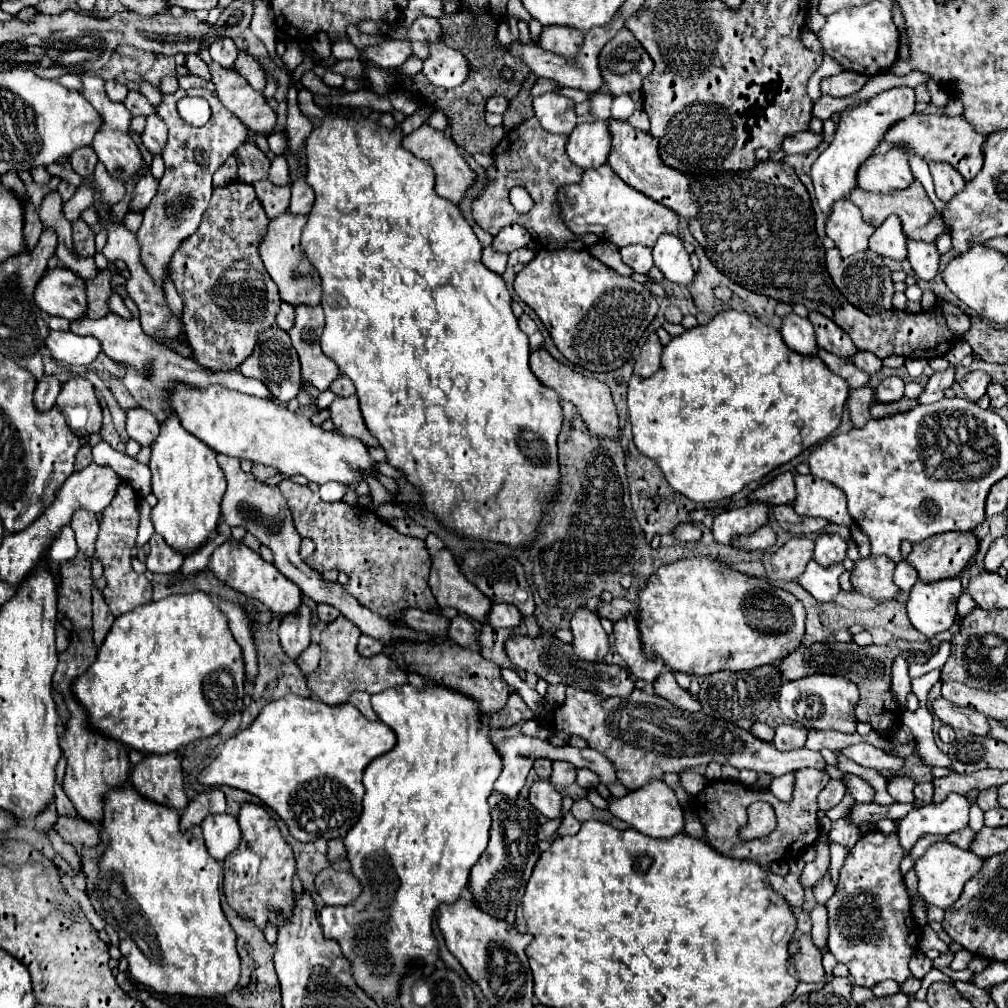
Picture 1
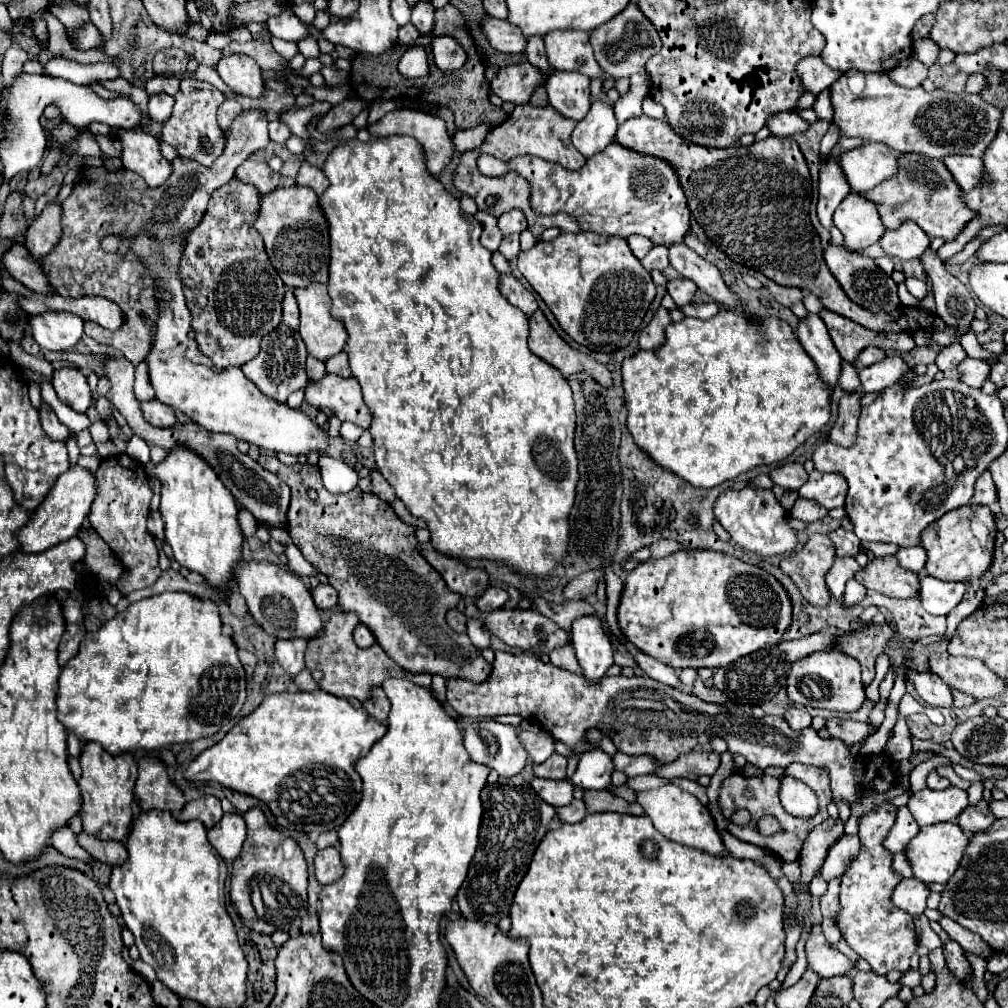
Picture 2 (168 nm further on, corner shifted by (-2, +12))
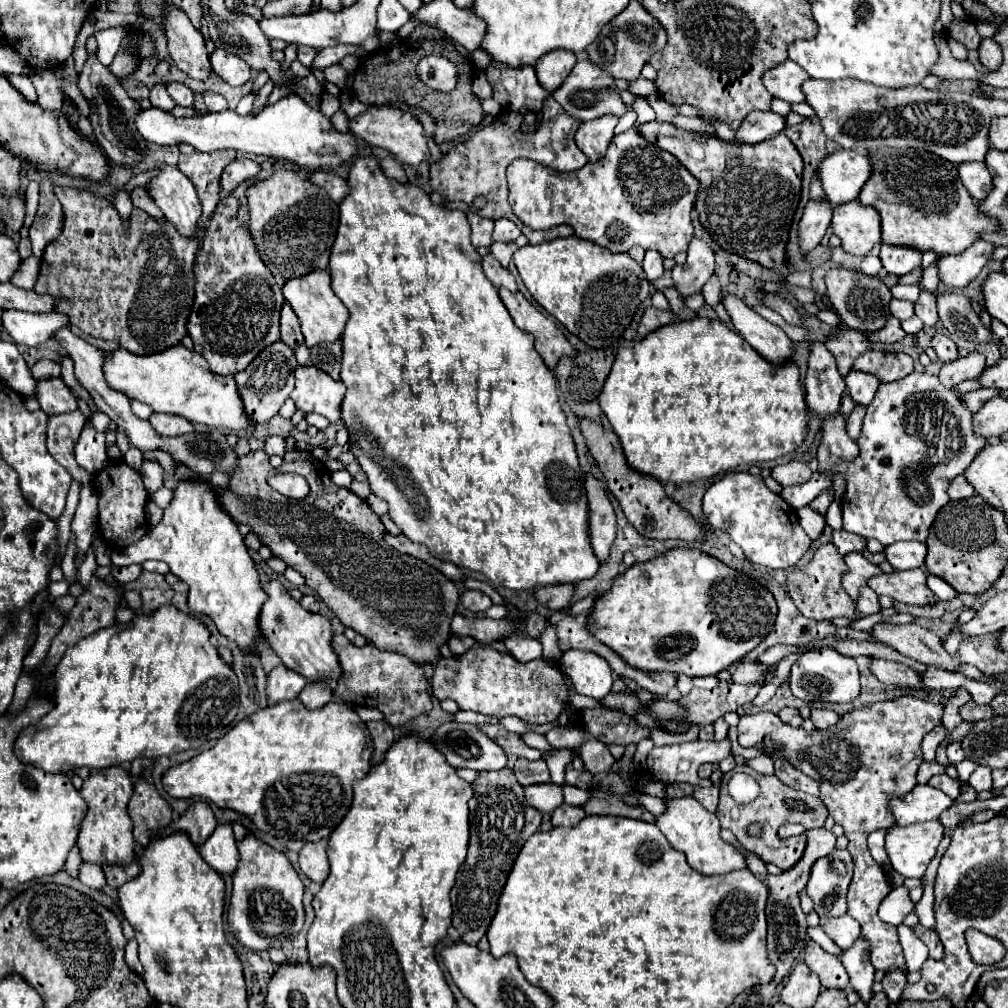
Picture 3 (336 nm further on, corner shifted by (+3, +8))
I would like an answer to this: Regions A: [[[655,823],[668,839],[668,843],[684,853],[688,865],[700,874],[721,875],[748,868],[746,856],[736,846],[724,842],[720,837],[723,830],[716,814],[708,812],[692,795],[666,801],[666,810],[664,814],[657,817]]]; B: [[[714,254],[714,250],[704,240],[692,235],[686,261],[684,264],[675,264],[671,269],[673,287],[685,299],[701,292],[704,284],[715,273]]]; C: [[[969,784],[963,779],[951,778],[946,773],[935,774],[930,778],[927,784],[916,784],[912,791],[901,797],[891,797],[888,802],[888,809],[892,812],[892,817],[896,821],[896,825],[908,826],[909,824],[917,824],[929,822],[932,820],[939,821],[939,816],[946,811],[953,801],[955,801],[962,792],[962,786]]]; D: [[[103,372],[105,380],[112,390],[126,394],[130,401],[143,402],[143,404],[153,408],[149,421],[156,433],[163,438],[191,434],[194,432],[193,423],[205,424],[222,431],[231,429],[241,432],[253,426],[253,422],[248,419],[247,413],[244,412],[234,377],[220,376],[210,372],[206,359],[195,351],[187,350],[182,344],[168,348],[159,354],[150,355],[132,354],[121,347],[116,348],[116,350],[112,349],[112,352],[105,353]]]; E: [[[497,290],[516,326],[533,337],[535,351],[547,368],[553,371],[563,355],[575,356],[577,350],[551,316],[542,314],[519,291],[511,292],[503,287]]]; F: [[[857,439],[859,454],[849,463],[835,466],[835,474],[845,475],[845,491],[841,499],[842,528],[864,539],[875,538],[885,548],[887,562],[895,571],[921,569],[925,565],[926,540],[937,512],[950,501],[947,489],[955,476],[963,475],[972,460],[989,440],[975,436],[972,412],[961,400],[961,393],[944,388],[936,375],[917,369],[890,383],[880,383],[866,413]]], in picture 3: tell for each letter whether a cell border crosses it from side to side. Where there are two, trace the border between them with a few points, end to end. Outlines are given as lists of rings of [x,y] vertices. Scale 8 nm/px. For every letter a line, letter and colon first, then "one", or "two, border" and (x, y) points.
A: one
B: one
C: two, border (927, 783), (933, 787), (938, 787), (953, 800)
D: two, border (153, 413), (163, 412), (181, 415), (193, 422)
E: one
F: two, border (924, 542), (900, 540), (887, 547)

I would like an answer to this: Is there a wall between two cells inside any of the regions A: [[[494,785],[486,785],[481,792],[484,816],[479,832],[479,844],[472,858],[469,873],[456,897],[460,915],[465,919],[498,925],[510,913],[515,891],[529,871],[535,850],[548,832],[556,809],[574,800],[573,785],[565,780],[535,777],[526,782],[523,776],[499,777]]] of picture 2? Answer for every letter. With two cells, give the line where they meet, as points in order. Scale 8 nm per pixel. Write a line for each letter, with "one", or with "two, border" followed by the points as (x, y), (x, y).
A: two, border (530, 782), (532, 789), (555, 809)

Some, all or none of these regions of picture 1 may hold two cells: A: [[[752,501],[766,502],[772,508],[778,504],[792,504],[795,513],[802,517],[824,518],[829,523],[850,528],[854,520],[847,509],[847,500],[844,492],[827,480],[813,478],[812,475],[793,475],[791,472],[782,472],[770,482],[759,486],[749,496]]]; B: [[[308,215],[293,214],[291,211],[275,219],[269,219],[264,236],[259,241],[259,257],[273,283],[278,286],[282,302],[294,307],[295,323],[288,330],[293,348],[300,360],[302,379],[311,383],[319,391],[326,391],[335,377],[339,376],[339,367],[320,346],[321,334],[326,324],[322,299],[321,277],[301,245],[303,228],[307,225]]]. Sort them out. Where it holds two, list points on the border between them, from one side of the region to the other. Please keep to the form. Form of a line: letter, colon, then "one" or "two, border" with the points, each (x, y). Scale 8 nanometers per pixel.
A: two, border (794, 476), (796, 495), (792, 503)
B: two, border (320, 303), (314, 305), (299, 303), (293, 306)

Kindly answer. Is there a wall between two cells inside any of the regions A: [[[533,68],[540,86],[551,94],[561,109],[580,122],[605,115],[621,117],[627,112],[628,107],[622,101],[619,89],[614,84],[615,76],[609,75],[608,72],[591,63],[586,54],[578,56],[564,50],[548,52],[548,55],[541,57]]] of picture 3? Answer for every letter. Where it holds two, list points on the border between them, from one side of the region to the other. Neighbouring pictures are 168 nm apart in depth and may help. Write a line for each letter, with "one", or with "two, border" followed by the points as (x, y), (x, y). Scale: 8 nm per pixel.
A: two, border (578, 56), (569, 74), (551, 95)

